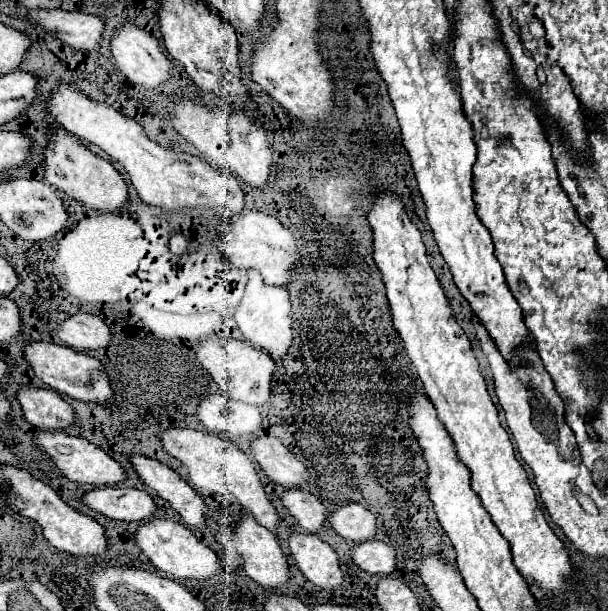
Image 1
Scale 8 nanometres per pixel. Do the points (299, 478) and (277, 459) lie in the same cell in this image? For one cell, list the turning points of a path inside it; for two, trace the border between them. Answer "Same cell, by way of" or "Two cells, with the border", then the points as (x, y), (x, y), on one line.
Same cell, by way of (282, 469)

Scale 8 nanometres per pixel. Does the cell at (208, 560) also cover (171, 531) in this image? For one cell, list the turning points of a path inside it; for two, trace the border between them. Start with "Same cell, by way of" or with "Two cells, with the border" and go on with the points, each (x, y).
Same cell, by way of (190, 546)

